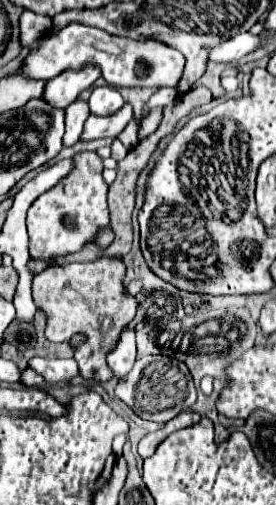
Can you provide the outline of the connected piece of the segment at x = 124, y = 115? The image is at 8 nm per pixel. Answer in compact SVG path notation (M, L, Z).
M125 103L117 113L107 115L107 117L95 117L89 115L85 121L85 131L81 139L99 139L99 137L117 137L125 125L133 119L133 105Z

